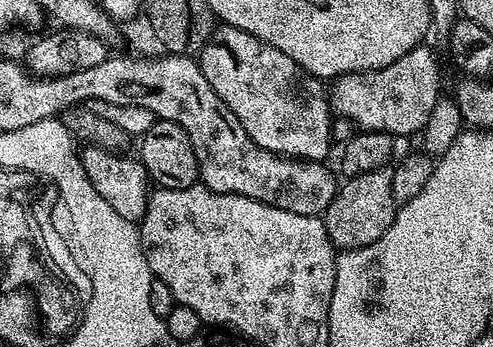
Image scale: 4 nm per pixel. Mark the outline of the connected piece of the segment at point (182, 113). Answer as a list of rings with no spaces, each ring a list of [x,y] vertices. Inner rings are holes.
[[[110,55],[96,67],[87,67],[87,71],[75,71],[71,75],[57,77],[57,107],[67,109],[84,106],[91,101],[119,103],[123,107],[147,107],[147,111],[151,111],[154,118],[174,121],[179,123],[179,127],[183,127],[183,131],[187,131],[187,139],[191,139],[191,147],[195,147],[197,172],[205,188],[216,193],[234,193],[240,197],[250,197],[259,203],[279,207],[283,211],[295,211],[295,215],[316,217],[324,214],[325,208],[329,206],[339,188],[339,181],[333,178],[328,164],[320,161],[298,161],[259,147],[250,139],[247,131],[243,131],[243,123],[235,119],[227,103],[223,103],[223,99],[215,95],[215,87],[207,83],[207,75],[203,75],[200,64],[192,56],[128,56]]]

